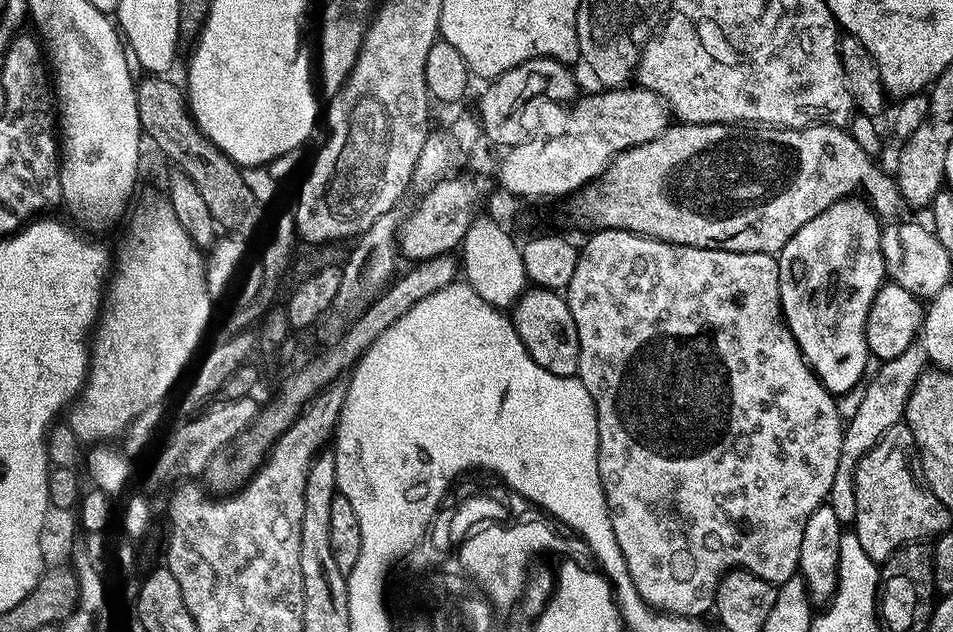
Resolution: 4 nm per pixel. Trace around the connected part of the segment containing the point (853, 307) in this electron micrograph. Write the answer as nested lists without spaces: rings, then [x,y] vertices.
[[[845,198],[822,210],[818,218],[806,222],[806,226],[802,226],[802,230],[798,230],[798,234],[794,234],[794,238],[790,238],[790,242],[786,242],[786,246],[778,253],[778,290],[784,321],[788,324],[790,334],[794,334],[812,373],[833,394],[848,392],[865,379],[864,371],[870,361],[866,322],[870,306],[886,282],[880,245],[881,217],[873,212],[867,199],[856,199]]]

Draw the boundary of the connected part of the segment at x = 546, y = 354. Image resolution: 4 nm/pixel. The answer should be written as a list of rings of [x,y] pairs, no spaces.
[[[529,287],[511,309],[510,319],[530,358],[534,358],[538,366],[559,376],[576,376],[579,373],[578,326],[574,326],[574,314],[570,314],[567,299],[559,291]]]

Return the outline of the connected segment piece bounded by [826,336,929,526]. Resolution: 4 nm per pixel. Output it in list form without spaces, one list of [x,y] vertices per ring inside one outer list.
[[[917,337],[896,358],[883,361],[871,378],[867,379],[862,402],[858,411],[847,421],[844,428],[842,447],[839,450],[838,467],[835,470],[834,482],[828,491],[827,503],[837,515],[842,526],[853,525],[857,516],[856,470],[857,464],[884,436],[886,430],[903,421],[905,408],[909,402],[909,395],[927,366],[929,356],[922,337]]]

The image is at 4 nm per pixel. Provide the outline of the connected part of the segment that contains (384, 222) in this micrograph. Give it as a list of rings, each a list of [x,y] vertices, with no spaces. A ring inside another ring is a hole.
[[[399,207],[391,208],[370,230],[366,230],[355,241],[348,261],[342,264],[342,286],[338,286],[338,294],[334,298],[332,308],[356,308],[363,310],[380,295],[397,275],[396,260],[398,261],[398,237],[400,224],[404,221],[405,213]]]

